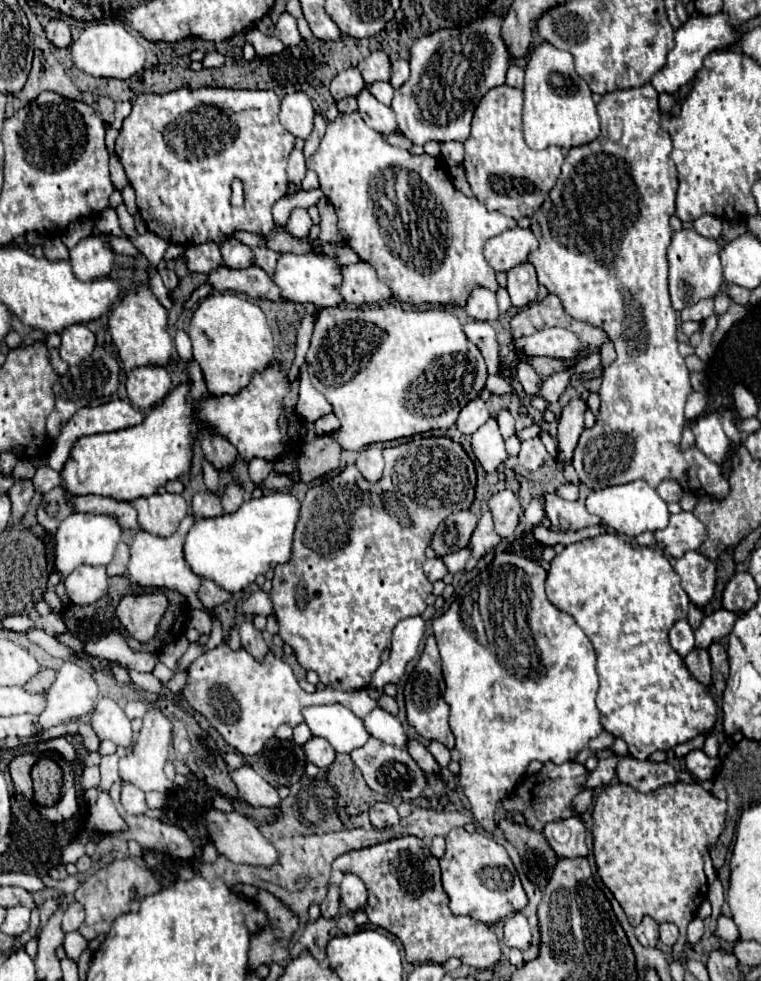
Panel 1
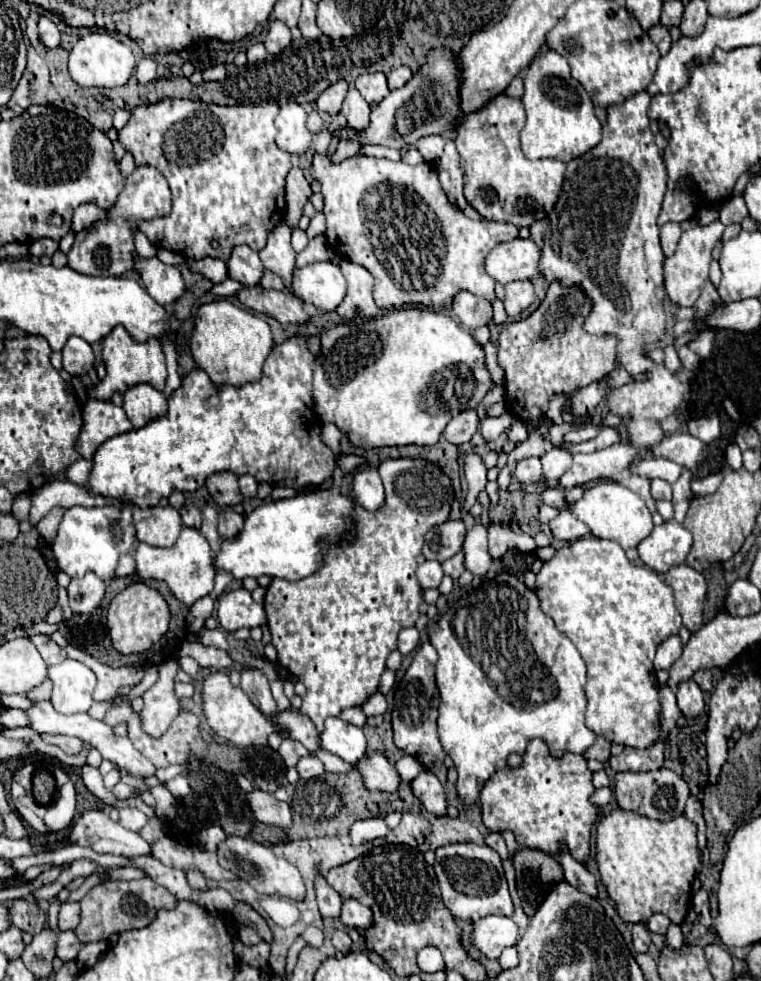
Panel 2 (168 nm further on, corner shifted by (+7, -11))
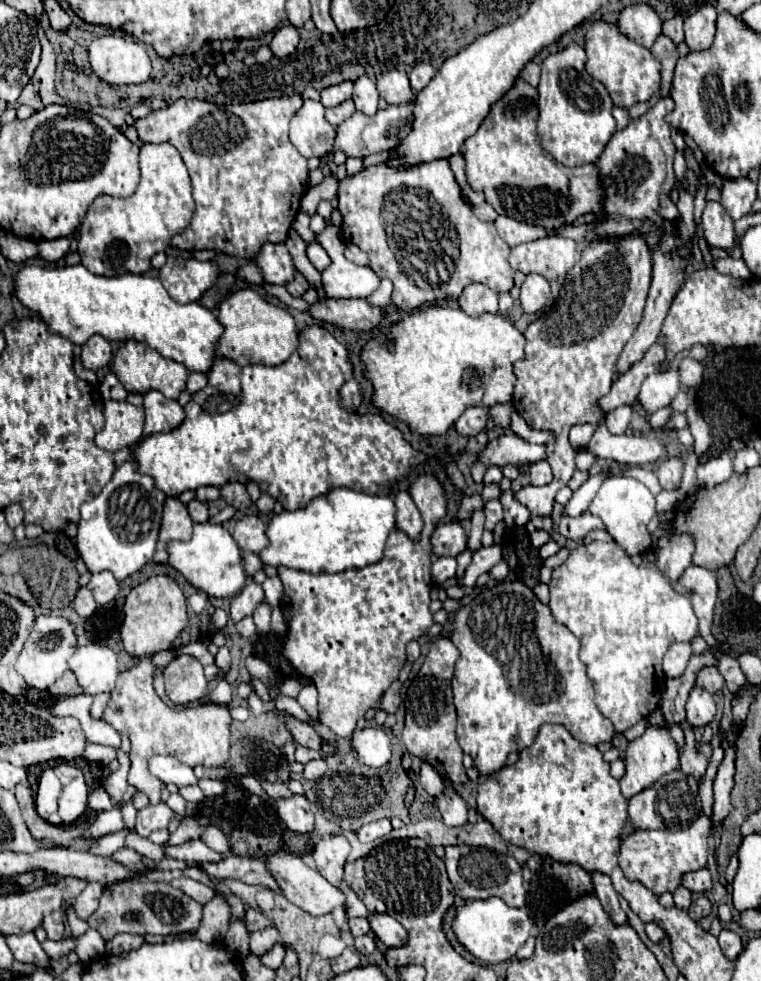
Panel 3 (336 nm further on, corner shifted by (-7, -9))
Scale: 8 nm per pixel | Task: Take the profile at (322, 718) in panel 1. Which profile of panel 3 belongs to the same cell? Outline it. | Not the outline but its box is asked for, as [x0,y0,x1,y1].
[350,727,390,767]

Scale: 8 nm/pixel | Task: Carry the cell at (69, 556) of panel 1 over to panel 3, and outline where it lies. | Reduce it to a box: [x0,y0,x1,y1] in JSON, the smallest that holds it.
[76,461,166,581]

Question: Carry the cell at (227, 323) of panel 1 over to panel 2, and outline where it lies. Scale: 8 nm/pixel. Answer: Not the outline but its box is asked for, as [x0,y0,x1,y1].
[190,299,274,387]

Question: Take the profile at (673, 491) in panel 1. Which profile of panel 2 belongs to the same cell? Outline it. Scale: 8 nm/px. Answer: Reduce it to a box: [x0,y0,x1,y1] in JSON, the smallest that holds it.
[650,479,672,499]

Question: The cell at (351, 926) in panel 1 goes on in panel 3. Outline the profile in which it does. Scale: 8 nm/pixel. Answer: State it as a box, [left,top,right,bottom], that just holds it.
[354,933,376,955]

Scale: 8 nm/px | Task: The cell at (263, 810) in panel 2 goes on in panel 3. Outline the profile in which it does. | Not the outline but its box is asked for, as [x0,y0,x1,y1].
[276,795,314,833]

